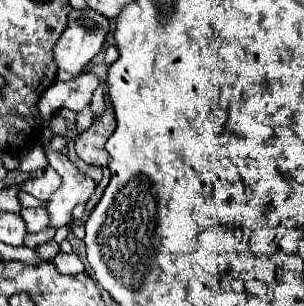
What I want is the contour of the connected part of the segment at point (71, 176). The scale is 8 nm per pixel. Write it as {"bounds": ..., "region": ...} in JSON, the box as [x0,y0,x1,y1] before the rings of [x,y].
{"bounds":[47,149,95,227],"region":[[[47,149],[47,159],[49,159],[49,165],[53,165],[53,169],[57,169],[57,173],[63,179],[61,187],[57,189],[57,193],[53,193],[47,205],[51,225],[61,227],[69,223],[73,207],[79,203],[85,203],[91,197],[91,193],[95,191],[95,181],[83,175],[65,155],[61,155],[61,151]]]}

